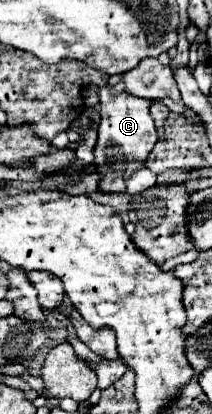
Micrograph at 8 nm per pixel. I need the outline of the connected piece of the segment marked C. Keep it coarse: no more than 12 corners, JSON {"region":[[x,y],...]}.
{"region":[[99,88],[99,192],[125,194],[157,142],[151,102]]}

